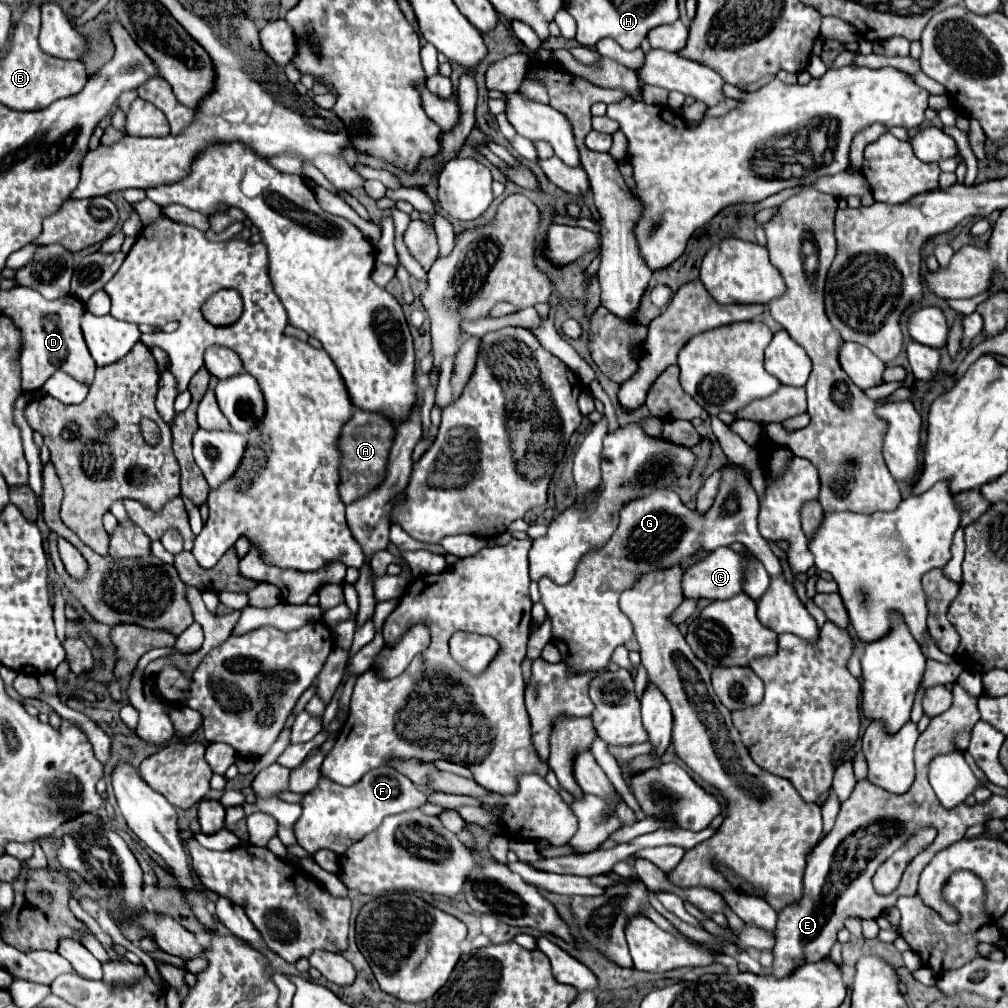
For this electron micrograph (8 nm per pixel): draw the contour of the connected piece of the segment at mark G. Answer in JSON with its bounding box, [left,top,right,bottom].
[538,466,782,674]

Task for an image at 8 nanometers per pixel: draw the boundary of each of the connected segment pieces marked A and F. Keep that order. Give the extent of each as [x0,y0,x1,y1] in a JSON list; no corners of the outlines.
[[338,410,394,504],[294,766,428,856]]

